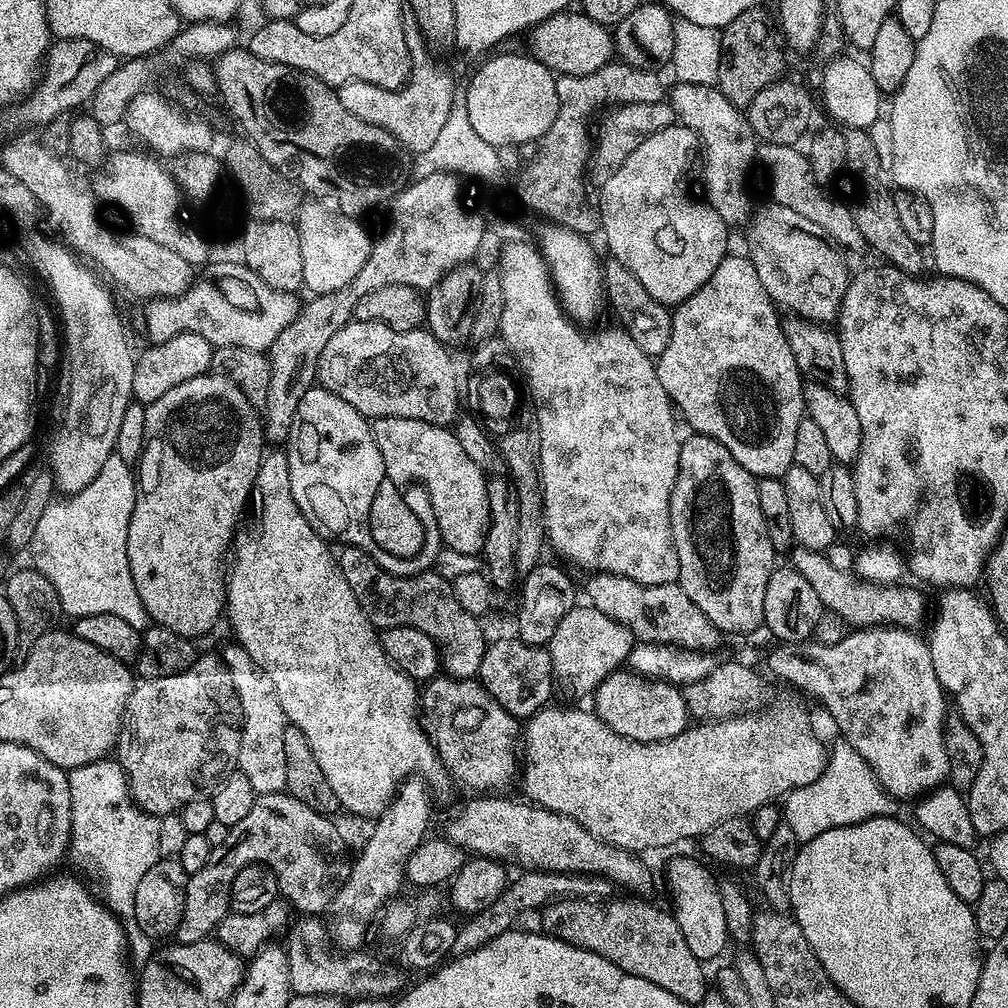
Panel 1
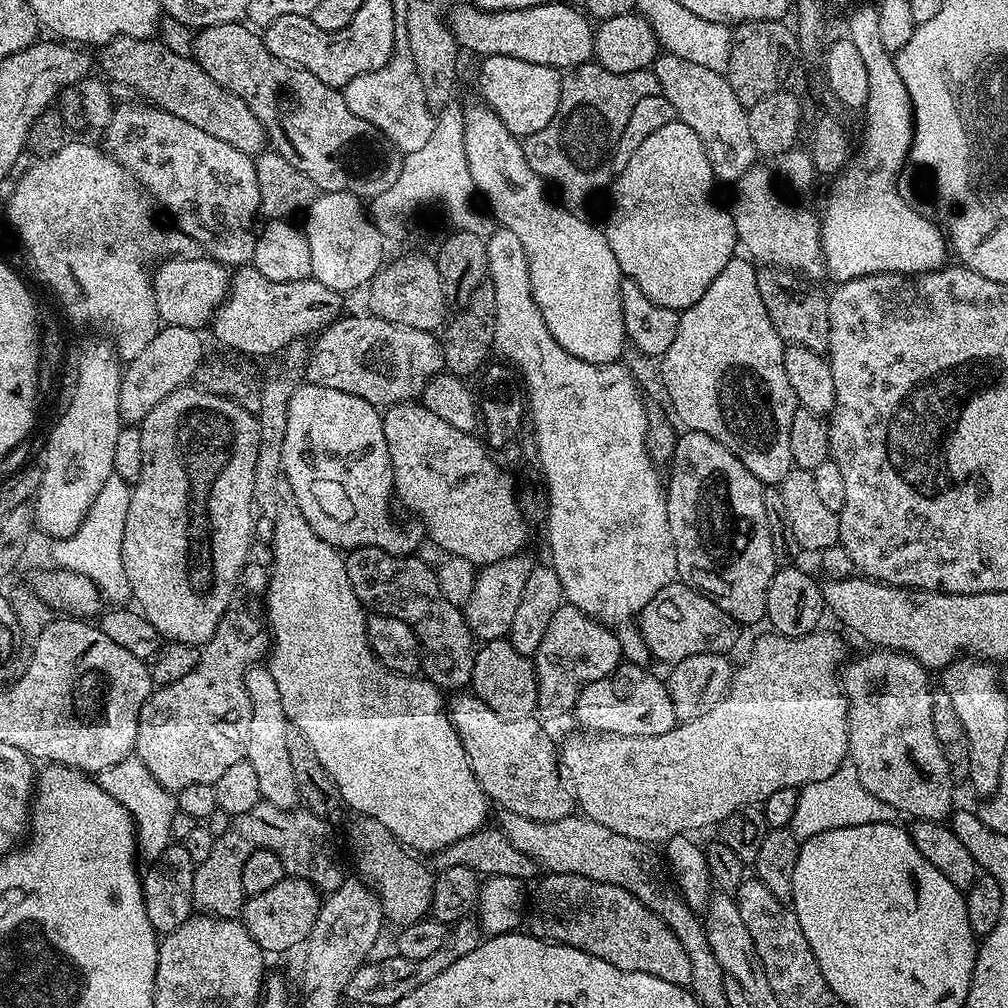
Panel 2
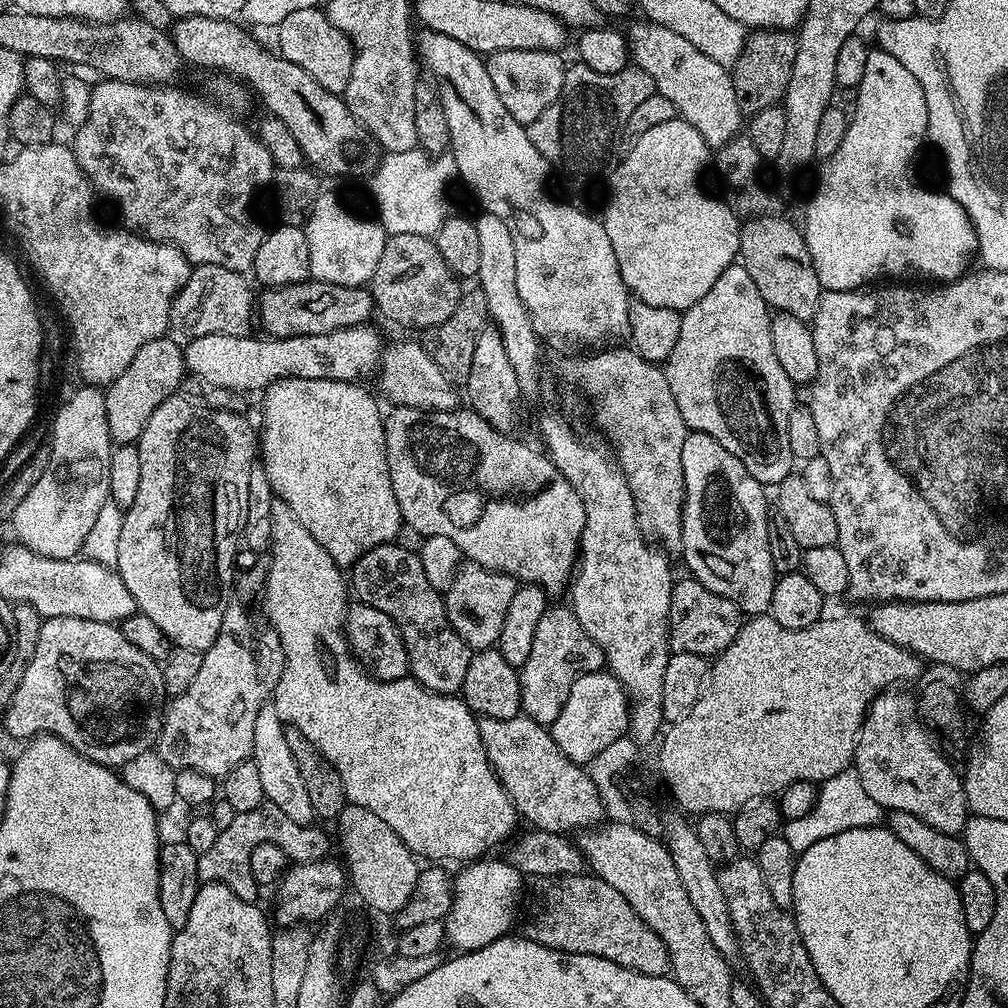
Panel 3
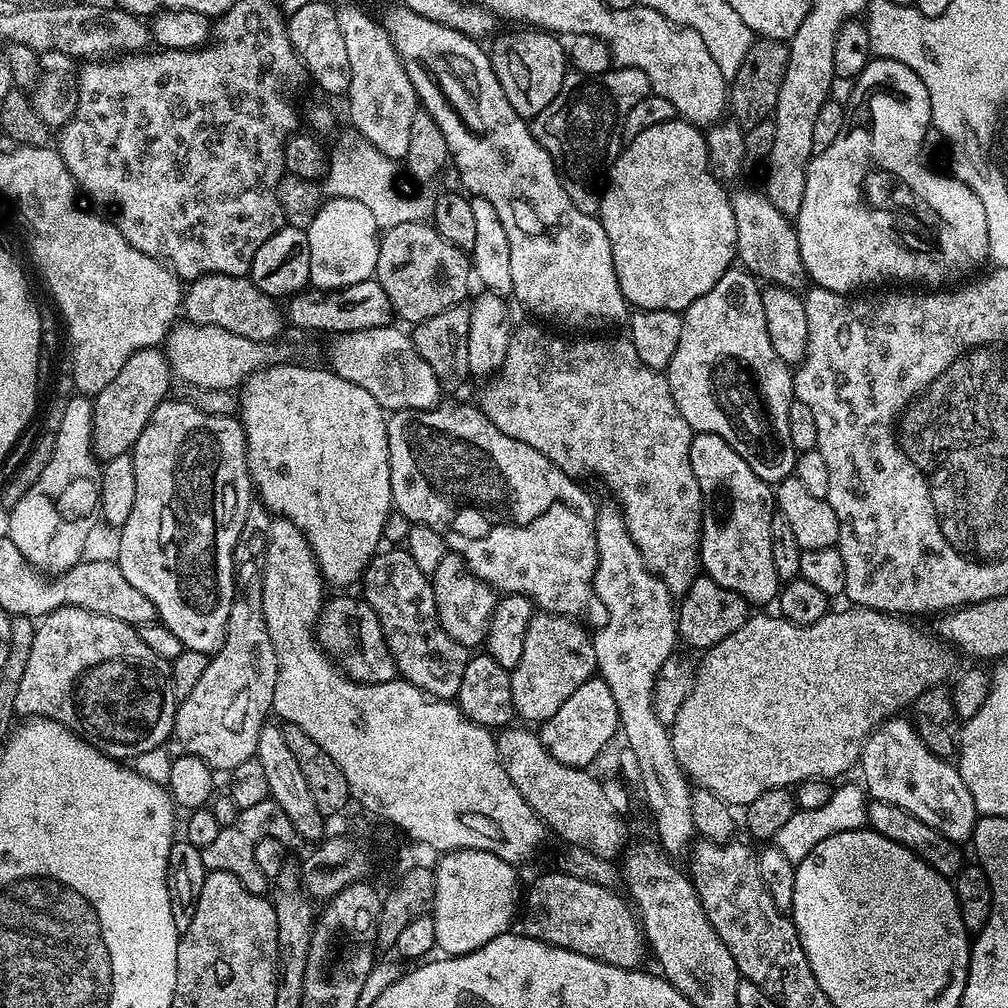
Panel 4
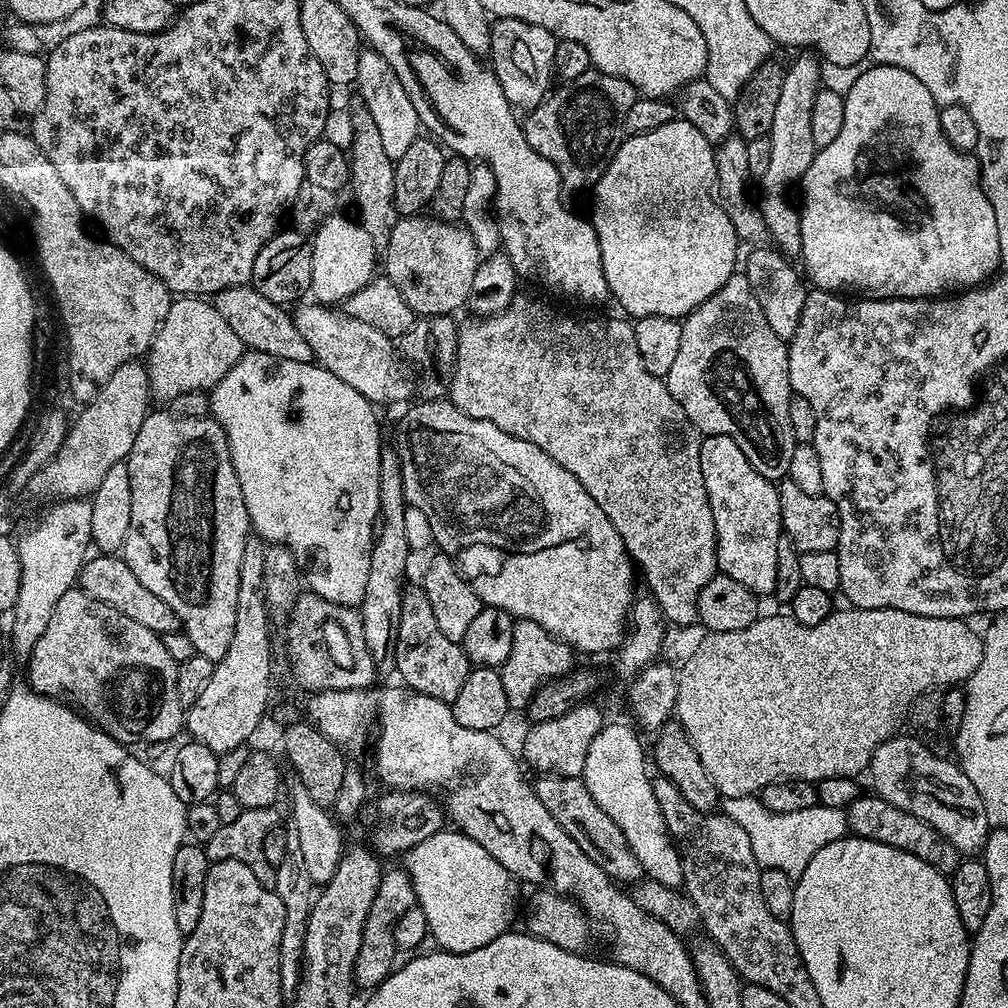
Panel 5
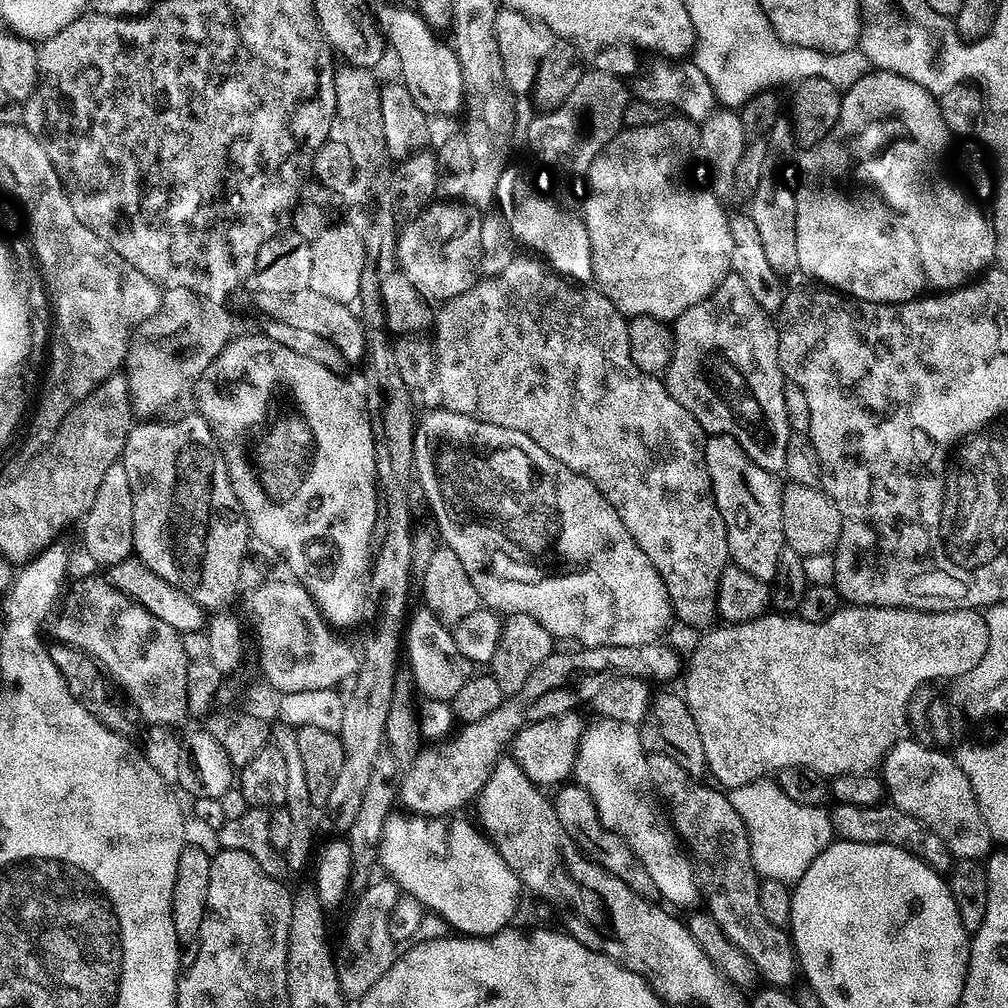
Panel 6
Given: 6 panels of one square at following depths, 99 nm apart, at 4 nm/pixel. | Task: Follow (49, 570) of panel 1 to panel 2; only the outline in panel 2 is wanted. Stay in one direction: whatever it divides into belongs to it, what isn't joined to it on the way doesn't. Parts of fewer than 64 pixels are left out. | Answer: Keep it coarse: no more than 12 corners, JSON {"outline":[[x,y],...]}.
{"outline":[[106,480],[82,526],[53,544],[57,567],[112,604],[131,599],[122,535],[131,487]]}

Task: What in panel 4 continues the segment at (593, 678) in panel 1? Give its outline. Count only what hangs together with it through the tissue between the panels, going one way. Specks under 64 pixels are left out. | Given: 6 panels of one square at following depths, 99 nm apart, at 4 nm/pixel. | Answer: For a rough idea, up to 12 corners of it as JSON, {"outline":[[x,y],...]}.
{"outline":[[540,610],[511,669],[517,715],[534,724],[596,672],[592,636]]}

